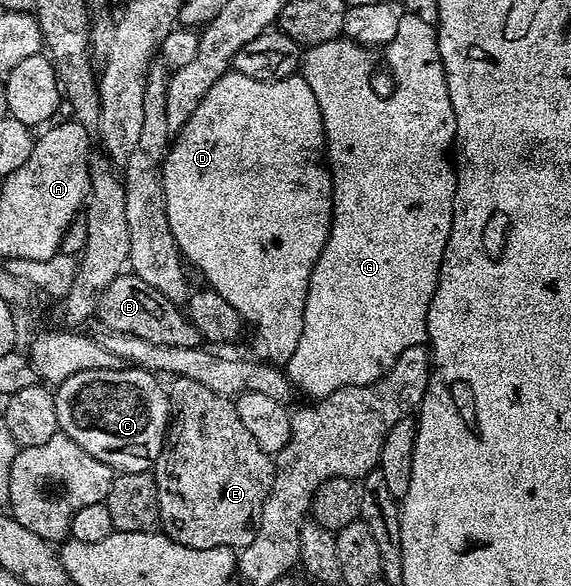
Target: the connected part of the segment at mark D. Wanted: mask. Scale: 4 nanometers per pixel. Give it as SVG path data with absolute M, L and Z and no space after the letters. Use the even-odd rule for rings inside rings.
M227 71L220 80L212 83L208 95L204 95L204 99L183 129L177 130L162 163L162 186L168 227L178 245L179 253L189 264L191 261L202 272L202 277L206 280L203 282L209 288L224 295L224 299L228 299L228 303L236 307L236 311L249 328L251 325L252 328L258 329L258 337L266 348L265 356L273 364L285 367L288 359L292 359L296 343L300 343L300 335L304 331L304 303L308 295L312 267L316 267L316 259L320 259L320 251L324 251L324 243L330 237L330 217L334 214L334 180L330 178L330 166L326 160L326 132L320 115L320 103L316 103L312 87L308 87L308 83L300 75L285 77L279 81L261 81L248 79L248 75Z

